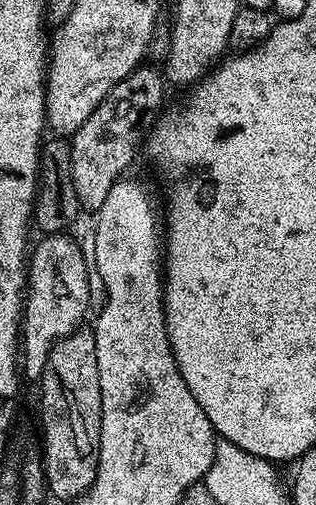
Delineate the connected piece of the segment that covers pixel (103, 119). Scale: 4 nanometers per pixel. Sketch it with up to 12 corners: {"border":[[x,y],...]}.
{"border":[[129,73],[70,137],[73,188],[98,213],[160,119],[165,76]]}

